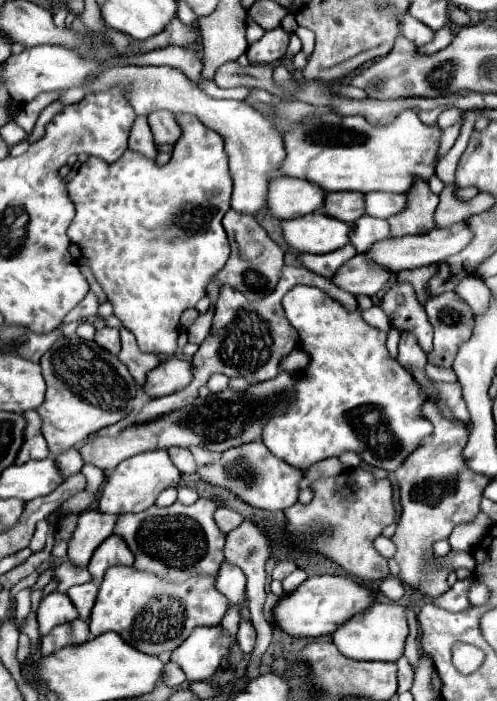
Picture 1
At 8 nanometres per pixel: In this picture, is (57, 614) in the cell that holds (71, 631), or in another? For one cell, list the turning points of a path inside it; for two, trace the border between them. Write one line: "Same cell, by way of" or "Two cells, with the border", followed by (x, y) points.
Two cells, with the border (41, 636), (50, 633), (52, 628), (66, 622), (71, 622), (79, 617)

